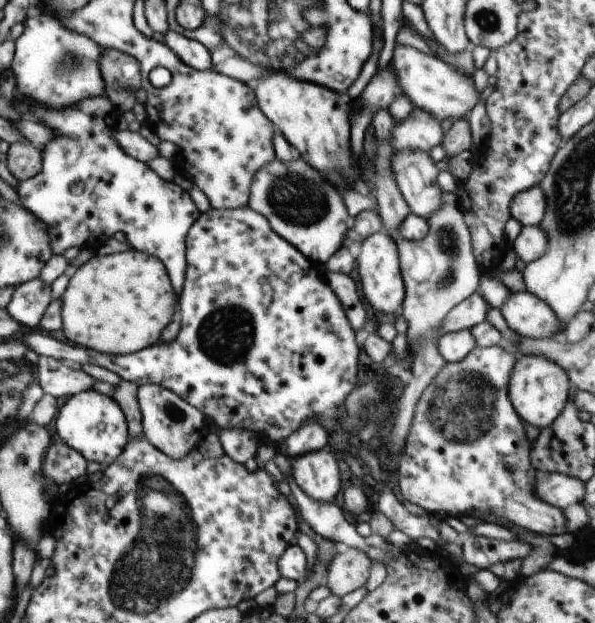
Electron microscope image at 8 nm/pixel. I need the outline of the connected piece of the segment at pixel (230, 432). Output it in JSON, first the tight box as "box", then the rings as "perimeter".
{"box":[219,428,263,464],"perimeter":[[[245,428],[221,430],[219,439],[225,455],[240,464],[245,464],[251,458],[255,459],[257,449],[263,442],[259,440],[255,432]]]}

